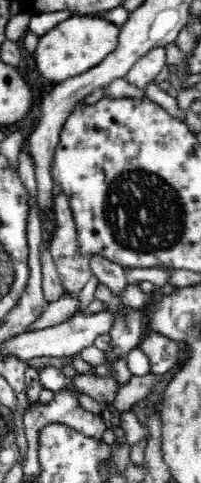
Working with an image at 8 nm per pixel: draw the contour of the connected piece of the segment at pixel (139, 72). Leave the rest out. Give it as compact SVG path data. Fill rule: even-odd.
M164 46L151 49L144 57L136 61L124 78L131 86L145 89L148 83L153 82L154 77L162 71L162 67L167 65L165 53Z

